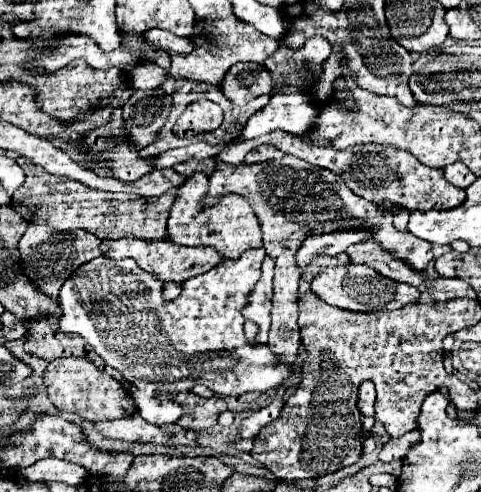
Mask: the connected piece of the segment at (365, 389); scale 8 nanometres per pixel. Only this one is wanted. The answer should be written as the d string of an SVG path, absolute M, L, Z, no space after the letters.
M364 381L360 385L360 393L358 393L358 409L362 411L362 415L374 415L374 403L376 403L374 383Z

